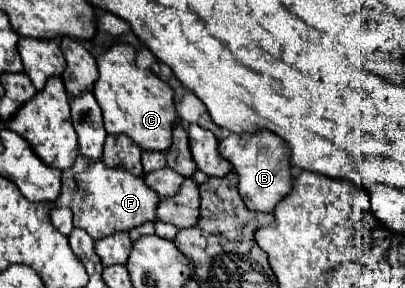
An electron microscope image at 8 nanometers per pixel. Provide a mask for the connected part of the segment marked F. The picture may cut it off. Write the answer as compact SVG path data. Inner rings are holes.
M83 155L77 157L75 165L63 171L63 189L57 207L69 207L73 211L73 225L85 229L93 239L109 237L117 231L131 231L147 221L157 221L155 211L161 197L147 187L143 177L135 177L123 169L109 169L103 161L89 163Z

